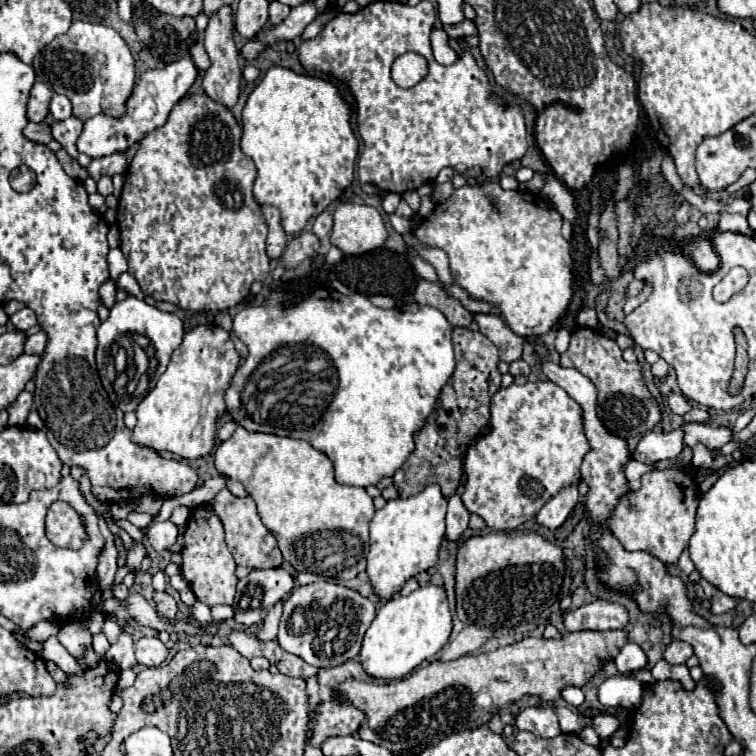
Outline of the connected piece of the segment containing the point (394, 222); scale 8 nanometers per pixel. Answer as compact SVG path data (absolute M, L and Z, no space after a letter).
M395 213L388 214L388 218L392 227L401 235L405 235L411 231L410 220L395 215Z

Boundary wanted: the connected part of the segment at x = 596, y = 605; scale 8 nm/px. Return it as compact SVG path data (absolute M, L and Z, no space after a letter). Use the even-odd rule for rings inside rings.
M597 599L589 605L583 605L573 611L563 611L563 625L567 631L579 631L579 629L625 629L629 621L629 611L611 601Z

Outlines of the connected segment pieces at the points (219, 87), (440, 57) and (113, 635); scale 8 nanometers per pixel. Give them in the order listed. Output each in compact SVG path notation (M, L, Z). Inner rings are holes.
M231 7L227 9L219 9L219 13L215 13L215 17L209 19L209 25L205 29L205 51L211 59L211 67L205 73L203 79L203 89L205 95L211 97L213 101L225 105L225 107L233 107L237 103L239 97L239 83L241 83L241 69L239 69L239 51L233 43L233 17L231 17Z
M435 29L431 33L431 43L433 43L433 55L435 61L441 65L453 65L457 61L457 53L449 45L449 37L443 29Z
M105 619L105 627L103 627L103 633L107 635L107 639L109 639L109 643L115 643L117 641L117 637L121 635L121 627L115 623L115 621L111 621L111 619Z

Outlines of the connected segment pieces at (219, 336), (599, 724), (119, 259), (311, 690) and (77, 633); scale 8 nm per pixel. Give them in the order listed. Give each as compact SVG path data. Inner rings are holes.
M197 325L187 331L183 343L173 351L167 371L157 379L157 385L137 405L137 425L133 441L155 451L169 451L183 459L197 459L215 447L217 419L225 409L225 391L239 367L239 353L233 347L231 335L221 327Z
M597 715L597 717L593 717L593 729L601 739L607 739L617 727L619 727L619 723L617 723L617 719L613 715Z
M113 249L113 251L109 251L107 259L109 259L109 275L111 275L111 281L117 281L119 275L127 271L127 261L125 261L121 249Z
M317 675L307 679L307 693L311 697L311 709L315 709L315 705L319 705L321 697L319 697L319 683L317 683Z
M65 623L57 635L59 643L73 655L81 657L87 647L91 647L91 633L87 629L81 629L75 623Z

